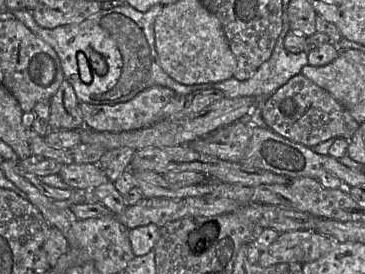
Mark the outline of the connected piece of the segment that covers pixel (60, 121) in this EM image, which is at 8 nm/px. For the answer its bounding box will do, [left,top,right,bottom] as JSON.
[49,79,85,131]

